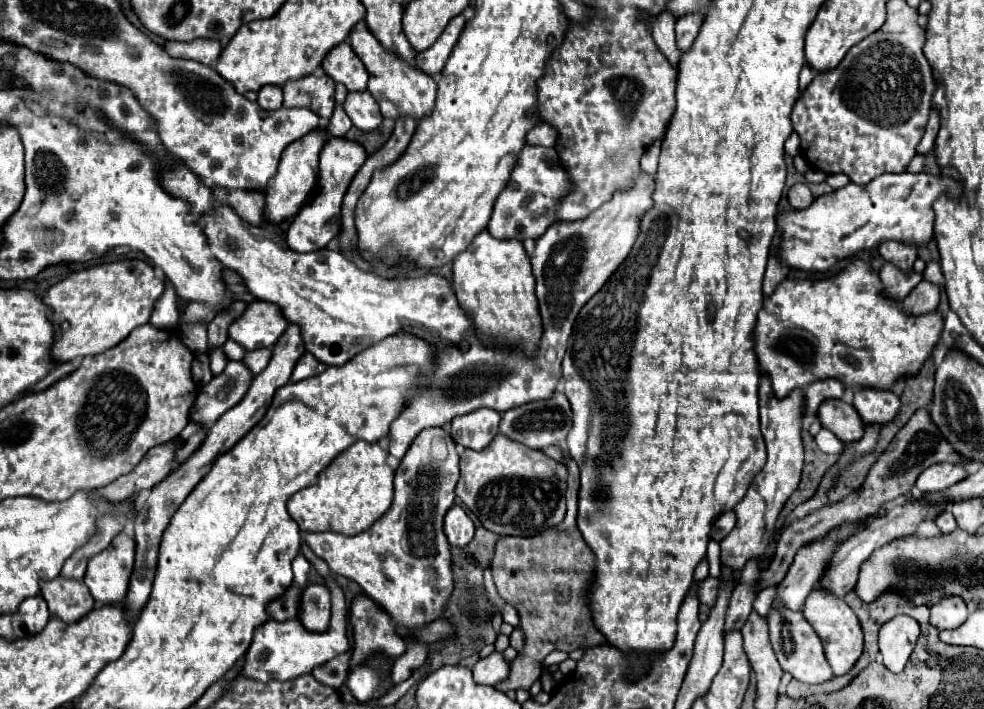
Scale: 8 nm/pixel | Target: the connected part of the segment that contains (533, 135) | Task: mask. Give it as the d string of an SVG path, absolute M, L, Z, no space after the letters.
M541 123L541 125L535 125L529 133L527 133L527 143L529 145L541 145L541 147L553 147L555 145L555 129Z

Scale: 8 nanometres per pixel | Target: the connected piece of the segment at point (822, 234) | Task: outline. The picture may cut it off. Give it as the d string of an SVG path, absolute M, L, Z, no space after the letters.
M899 173L899 175L879 175L879 179L873 179L871 183L859 187L855 183L849 183L843 189L837 189L829 195L817 197L811 207L803 211L789 211L779 213L777 227L783 231L779 259L787 263L793 269L803 271L825 271L833 267L837 261L859 253L863 249L875 249L879 243L887 239L895 239L901 243L911 245L927 245L933 239L933 201L947 191L949 197L959 197L963 187L961 183L955 183L955 179L941 179L939 175L925 175L925 173Z

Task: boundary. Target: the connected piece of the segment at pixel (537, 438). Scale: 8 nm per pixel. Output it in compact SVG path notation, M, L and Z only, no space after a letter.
M555 393L553 399L547 399L543 403L527 403L523 407L517 407L515 411L507 411L499 423L499 433L531 449L543 449L545 445L561 445L569 429L571 429L571 405L567 403L567 397L563 393Z

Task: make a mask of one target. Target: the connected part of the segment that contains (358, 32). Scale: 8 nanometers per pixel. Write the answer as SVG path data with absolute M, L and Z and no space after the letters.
M359 21L351 33L349 33L349 43L355 51L355 55L363 61L365 69L369 71L369 85L367 91L373 95L373 99L377 101L381 115L383 117L391 117L397 119L401 115L411 115L413 119L421 119L427 113L431 113L433 105L435 105L435 93L437 93L437 85L433 81L433 77L423 75L423 71L419 71L413 63L403 61L397 53L387 51L367 29L365 21Z

